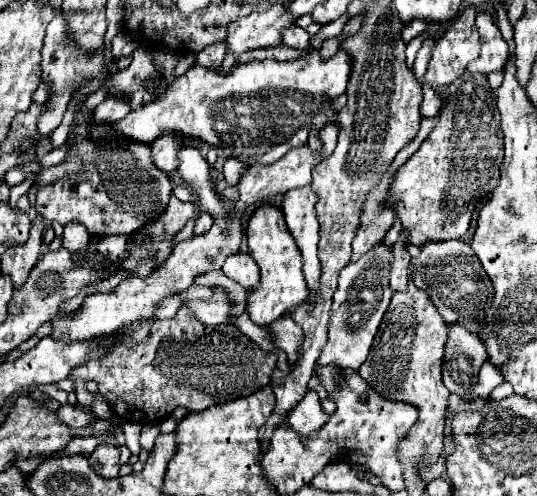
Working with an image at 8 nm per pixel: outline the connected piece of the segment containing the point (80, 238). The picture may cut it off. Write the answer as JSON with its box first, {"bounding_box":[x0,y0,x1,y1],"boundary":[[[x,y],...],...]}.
{"bounding_box":[62,224,90,256],"boundary":[[[68,224],[68,226],[64,226],[62,242],[64,242],[64,248],[68,248],[70,254],[86,256],[88,240],[90,240],[90,234],[86,232],[86,228],[82,224]]]}

